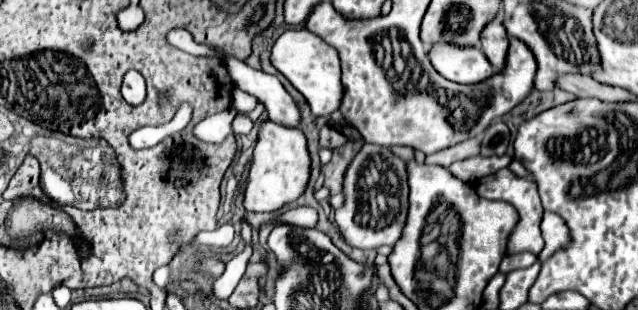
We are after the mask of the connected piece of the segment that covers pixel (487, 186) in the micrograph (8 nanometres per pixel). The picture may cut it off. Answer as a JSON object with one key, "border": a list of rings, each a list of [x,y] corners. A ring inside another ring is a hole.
{"border":[[[498,170],[496,174],[478,180],[476,192],[480,192],[480,194],[482,194],[484,198],[488,198],[488,200],[504,200],[504,202],[512,204],[512,206],[518,210],[520,222],[518,222],[516,230],[512,232],[512,236],[510,236],[508,254],[518,254],[518,252],[532,252],[532,254],[538,254],[538,252],[542,250],[544,238],[542,238],[542,234],[540,234],[540,222],[542,222],[542,216],[544,216],[544,208],[542,208],[542,202],[540,202],[536,184],[534,184],[532,180],[528,180],[528,178],[518,178],[518,176],[512,174],[510,170]]]}

